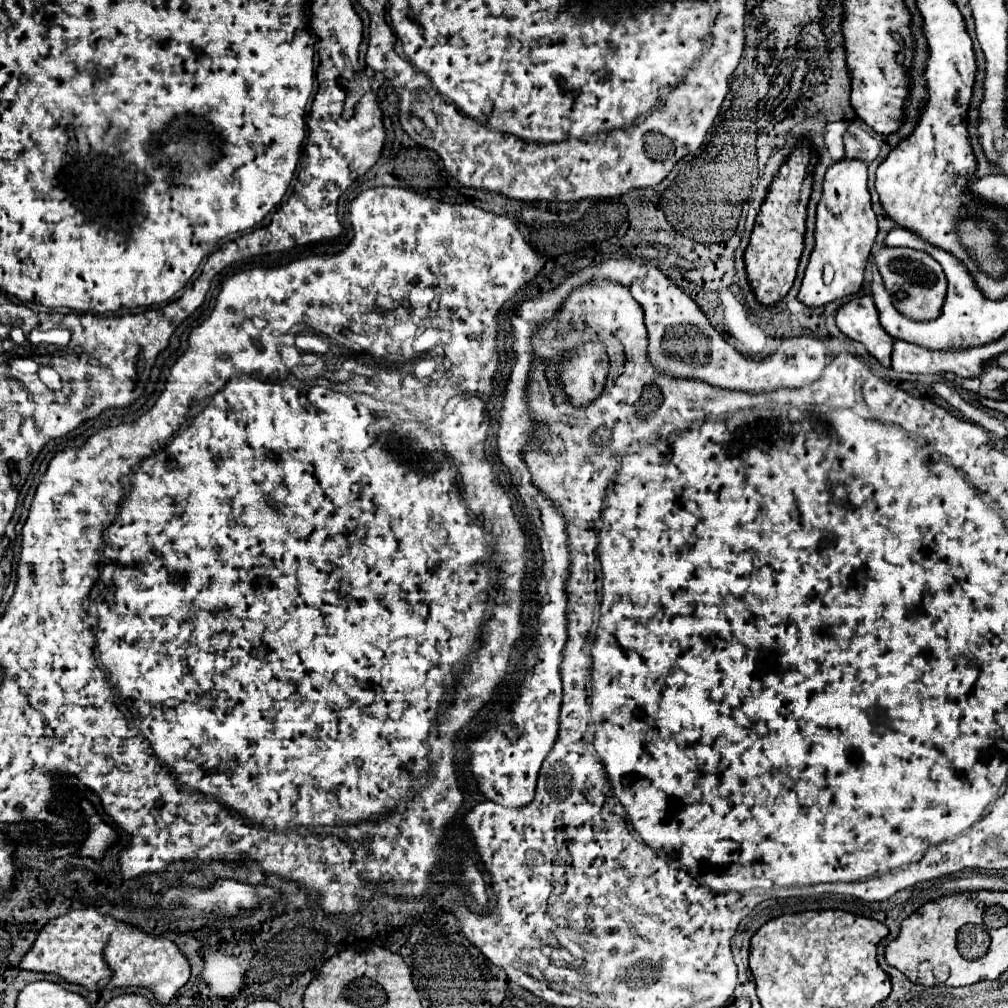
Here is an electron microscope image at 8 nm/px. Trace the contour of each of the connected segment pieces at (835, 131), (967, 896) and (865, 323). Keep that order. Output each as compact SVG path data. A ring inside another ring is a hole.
M838 121L838 123L828 123L826 127L826 135L824 135L824 141L826 141L826 147L832 155L834 161L840 161L844 159L844 133L848 131L848 123L844 121Z
M978 891L972 893L956 893L956 895L946 895L938 897L934 901L928 901L922 905L916 913L912 913L904 923L894 941L888 943L886 947L886 961L900 969L912 983L920 985L938 985L938 981L932 975L932 969L936 965L948 965L950 967L950 979L952 987L958 985L972 985L978 981L988 979L988 963L984 963L982 955L982 939L984 939L984 911L986 905L980 899ZM966 923L976 923L976 925L966 925ZM982 923L982 927L978 925ZM964 925L964 929L958 935L960 949L966 953L976 953L980 959L964 959L958 949L956 949L956 931Z
M858 295L840 307L836 323L846 337L862 343L870 355L874 355L884 367L890 367L894 339L880 327L878 311L870 295Z

